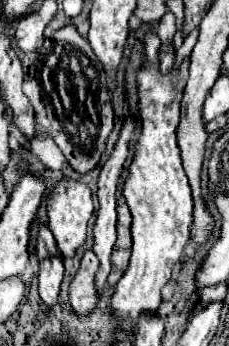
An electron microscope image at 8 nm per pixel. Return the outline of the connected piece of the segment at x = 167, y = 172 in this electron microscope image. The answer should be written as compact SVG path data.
M156 32L144 36L146 62L136 70L138 84L138 118L142 124L140 138L134 146L134 158L128 166L128 178L124 182L122 194L132 212L132 258L116 284L112 296L114 318L118 320L138 320L138 316L148 310L156 312L162 298L160 290L170 280L174 264L180 262L186 242L190 240L192 224L192 192L186 172L180 164L180 148L176 144L176 124L180 120L180 98L188 78L188 58L184 58L178 72L174 68L166 74L160 72L160 48L162 42Z

